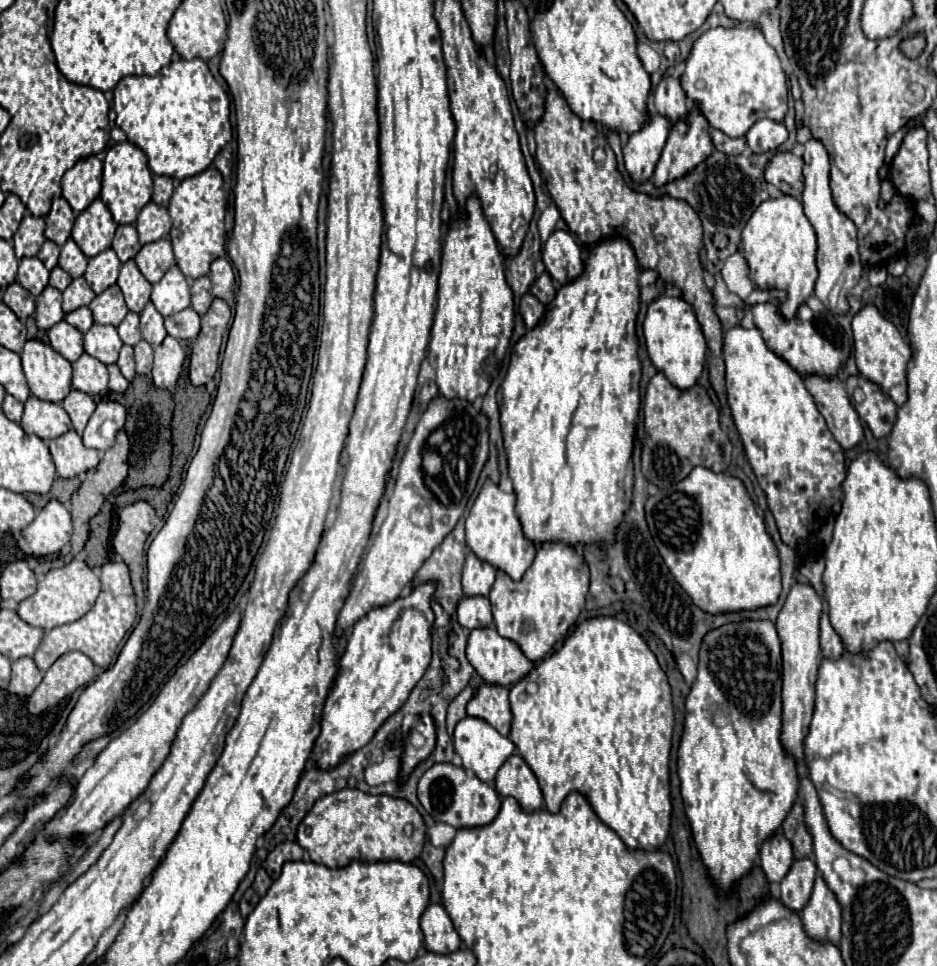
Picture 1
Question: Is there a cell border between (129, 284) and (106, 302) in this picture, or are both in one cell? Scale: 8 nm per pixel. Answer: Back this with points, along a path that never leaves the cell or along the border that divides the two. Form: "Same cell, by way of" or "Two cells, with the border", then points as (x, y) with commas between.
Two cells, with the border (116, 284), (120, 287), (120, 290), (124, 295), (126, 306), (128, 307), (129, 311)

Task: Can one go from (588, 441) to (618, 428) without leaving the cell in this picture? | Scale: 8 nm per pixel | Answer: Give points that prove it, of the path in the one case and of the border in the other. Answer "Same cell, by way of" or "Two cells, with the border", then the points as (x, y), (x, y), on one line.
Same cell, by way of (605, 435)

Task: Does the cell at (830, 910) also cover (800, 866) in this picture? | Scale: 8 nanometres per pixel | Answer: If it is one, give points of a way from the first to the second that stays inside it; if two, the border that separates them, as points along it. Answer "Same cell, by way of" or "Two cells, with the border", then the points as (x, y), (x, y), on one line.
Two cells, with the border (800, 913), (804, 909), (804, 906), (806, 906), (806, 904), (810, 901), (810, 896), (813, 892), (814, 882), (818, 874)

